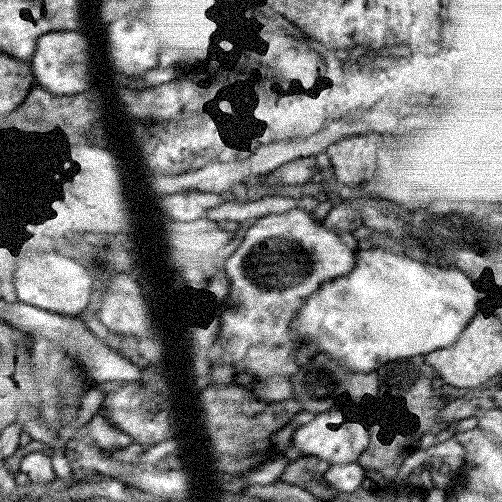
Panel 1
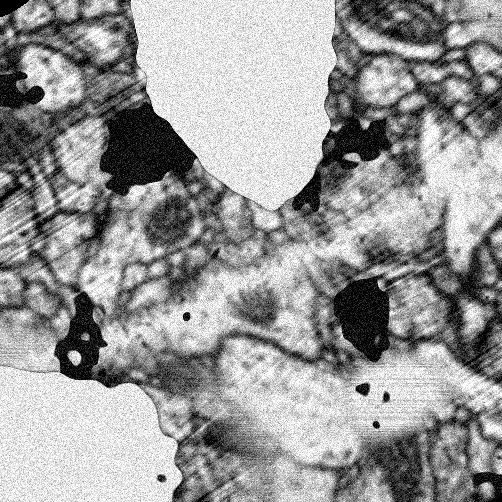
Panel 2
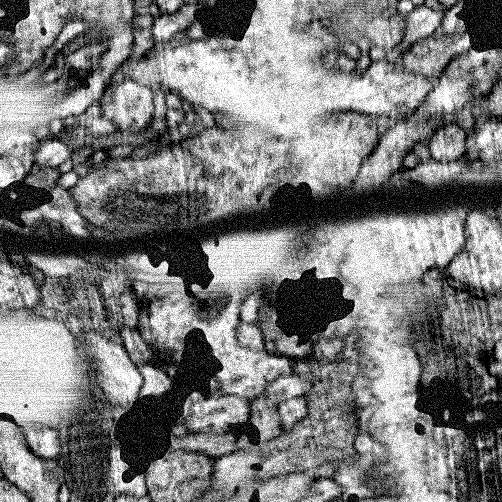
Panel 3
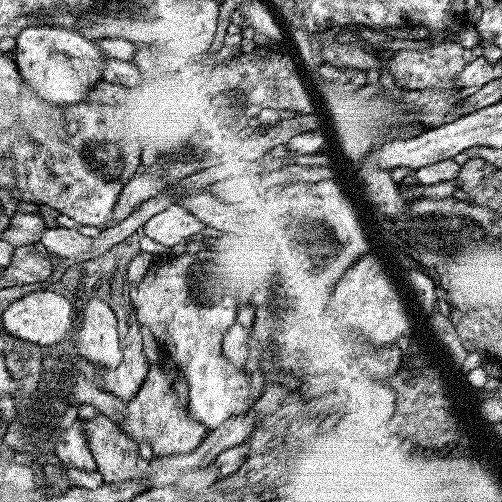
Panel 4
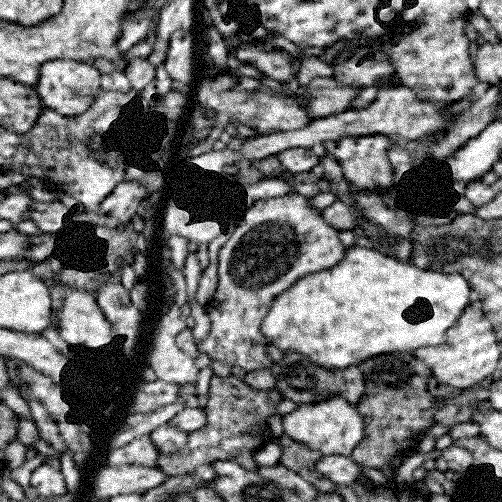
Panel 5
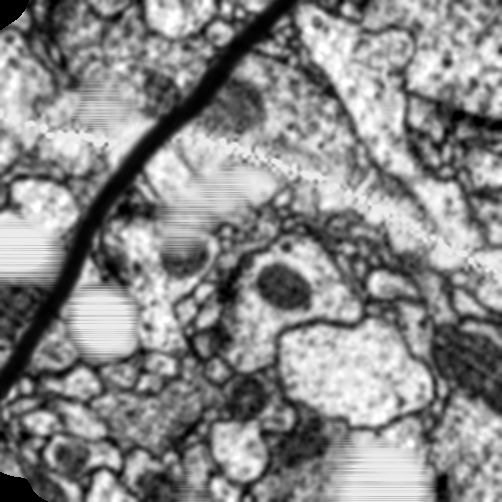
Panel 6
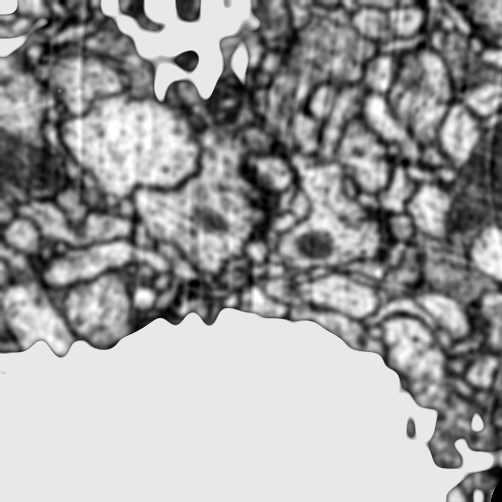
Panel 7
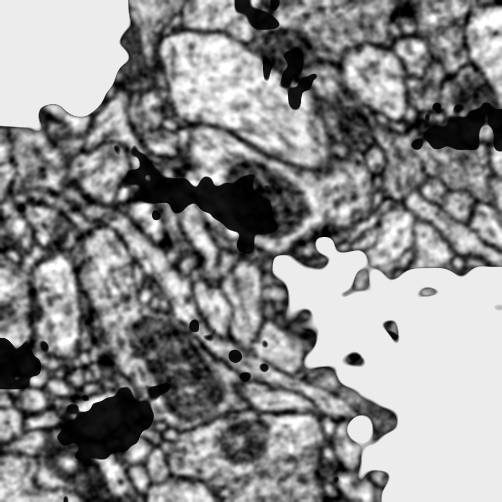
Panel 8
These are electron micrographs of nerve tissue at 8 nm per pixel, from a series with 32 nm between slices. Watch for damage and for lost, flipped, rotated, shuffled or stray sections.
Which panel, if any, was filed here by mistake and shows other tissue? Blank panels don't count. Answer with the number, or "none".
none

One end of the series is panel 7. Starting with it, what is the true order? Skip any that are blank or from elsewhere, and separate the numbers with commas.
7, 3, 6, 2, 4, 8, 1, 5

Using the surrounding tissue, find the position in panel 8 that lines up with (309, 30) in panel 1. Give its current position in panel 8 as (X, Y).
(25, 298)

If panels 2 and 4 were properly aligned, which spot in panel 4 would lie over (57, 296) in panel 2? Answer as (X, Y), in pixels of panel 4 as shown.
(205, 457)

